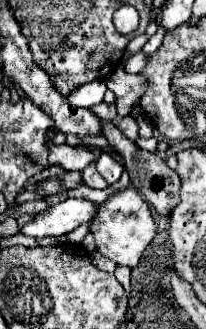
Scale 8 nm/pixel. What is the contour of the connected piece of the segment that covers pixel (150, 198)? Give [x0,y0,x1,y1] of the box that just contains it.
[100,119,180,217]

